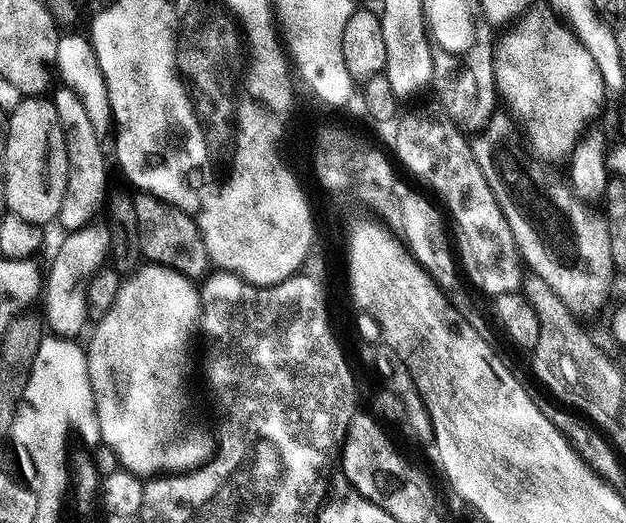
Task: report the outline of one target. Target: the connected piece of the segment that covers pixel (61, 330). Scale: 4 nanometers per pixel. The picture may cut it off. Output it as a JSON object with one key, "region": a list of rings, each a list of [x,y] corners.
{"region":[[[80,230],[71,231],[65,236],[66,240],[59,245],[58,252],[50,263],[50,271],[48,267],[48,274],[44,279],[44,300],[46,299],[44,323],[49,334],[60,339],[77,340],[78,334],[85,329],[90,319],[90,306],[86,300],[88,277],[99,270],[108,259],[107,248],[90,247],[90,239],[86,234],[85,230]]]}

